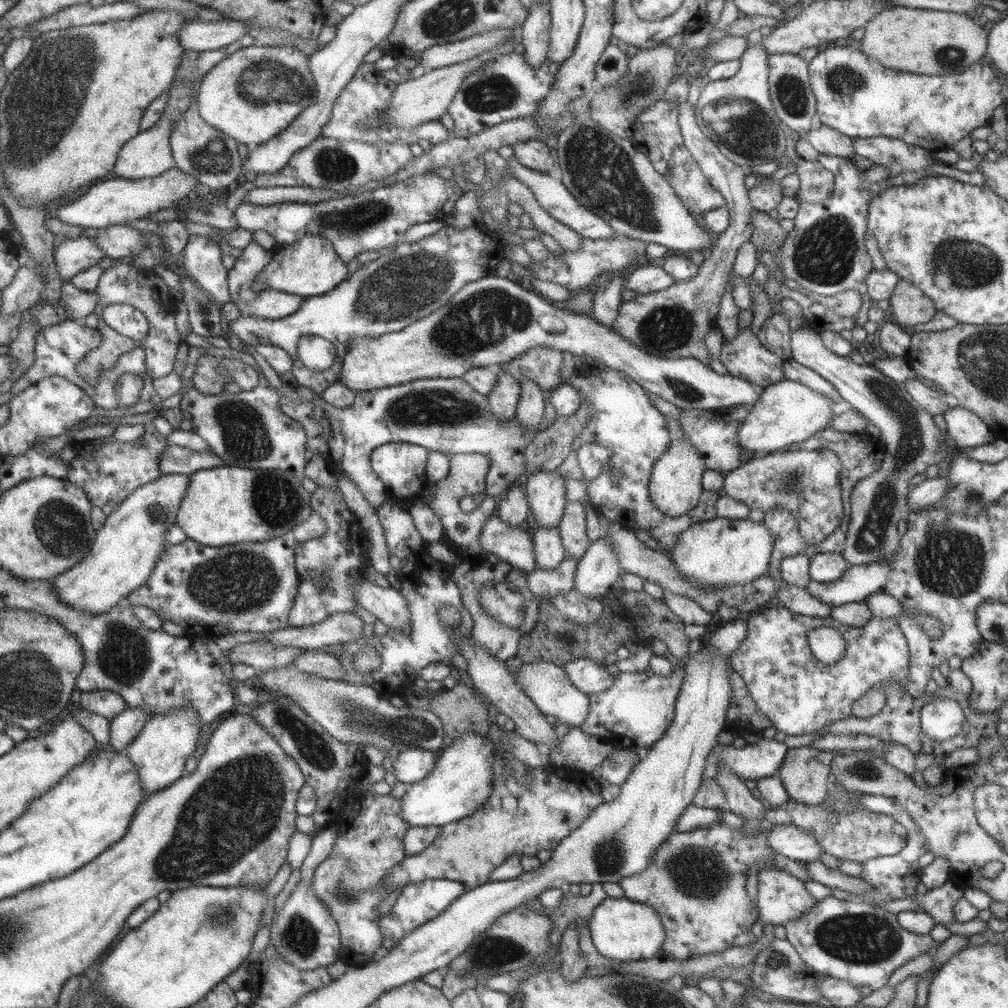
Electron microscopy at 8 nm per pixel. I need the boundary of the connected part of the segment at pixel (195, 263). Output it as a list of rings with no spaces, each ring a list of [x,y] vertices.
[[[190,235],[183,252],[183,270],[192,276],[202,290],[218,303],[231,300],[228,269],[223,263],[223,249],[208,237]]]

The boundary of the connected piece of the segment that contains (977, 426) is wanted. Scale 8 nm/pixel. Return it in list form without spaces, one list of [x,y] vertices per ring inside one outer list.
[[[960,407],[948,408],[943,416],[948,436],[958,447],[978,447],[993,444],[997,440],[990,426],[970,410]]]

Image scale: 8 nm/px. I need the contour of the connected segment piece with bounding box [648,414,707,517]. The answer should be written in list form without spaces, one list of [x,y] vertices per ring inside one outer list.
[[[668,414],[664,415],[668,426],[670,443],[668,449],[656,459],[652,467],[651,478],[648,484],[650,499],[654,505],[667,517],[678,517],[688,513],[699,503],[702,494],[706,491],[702,487],[702,474],[706,472],[704,458],[696,451],[691,444],[691,440],[685,436],[685,432],[680,427],[680,421]]]

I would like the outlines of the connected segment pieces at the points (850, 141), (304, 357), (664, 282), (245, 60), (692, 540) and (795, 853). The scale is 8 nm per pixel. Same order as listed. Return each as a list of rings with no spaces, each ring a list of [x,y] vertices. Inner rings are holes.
[[[821,124],[814,130],[810,129],[803,137],[819,154],[844,158],[852,158],[855,155],[855,139],[825,124]]]
[[[312,335],[300,338],[297,352],[303,366],[318,373],[332,367],[337,351],[328,340]]]
[[[659,262],[638,265],[625,277],[625,288],[634,290],[637,294],[650,294],[668,288],[676,282],[674,276],[670,276]]]
[[[250,45],[234,51],[202,78],[195,106],[198,115],[249,148],[268,142],[316,99],[316,82],[308,59],[294,45]]]
[[[716,517],[707,521],[700,521],[678,535],[678,543],[674,543],[668,556],[676,564],[683,578],[700,589],[724,589],[737,585],[744,585],[756,581],[760,575],[767,574],[774,549],[774,536],[766,528],[763,521],[752,522],[750,519],[732,519]]]
[[[780,824],[772,826],[767,833],[772,851],[798,863],[815,862],[823,852],[816,838],[798,826]]]

